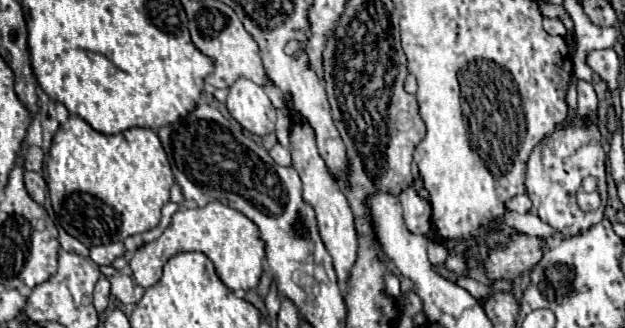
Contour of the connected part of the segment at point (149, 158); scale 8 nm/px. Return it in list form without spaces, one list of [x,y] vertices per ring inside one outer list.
[[[70,116],[68,122],[58,128],[45,167],[48,195],[56,212],[56,220],[70,236],[78,238],[88,248],[98,244],[122,242],[128,236],[142,234],[158,226],[160,210],[170,200],[170,188],[174,184],[170,162],[154,130],[130,128],[126,134],[122,132],[106,136],[96,132],[80,116]]]

